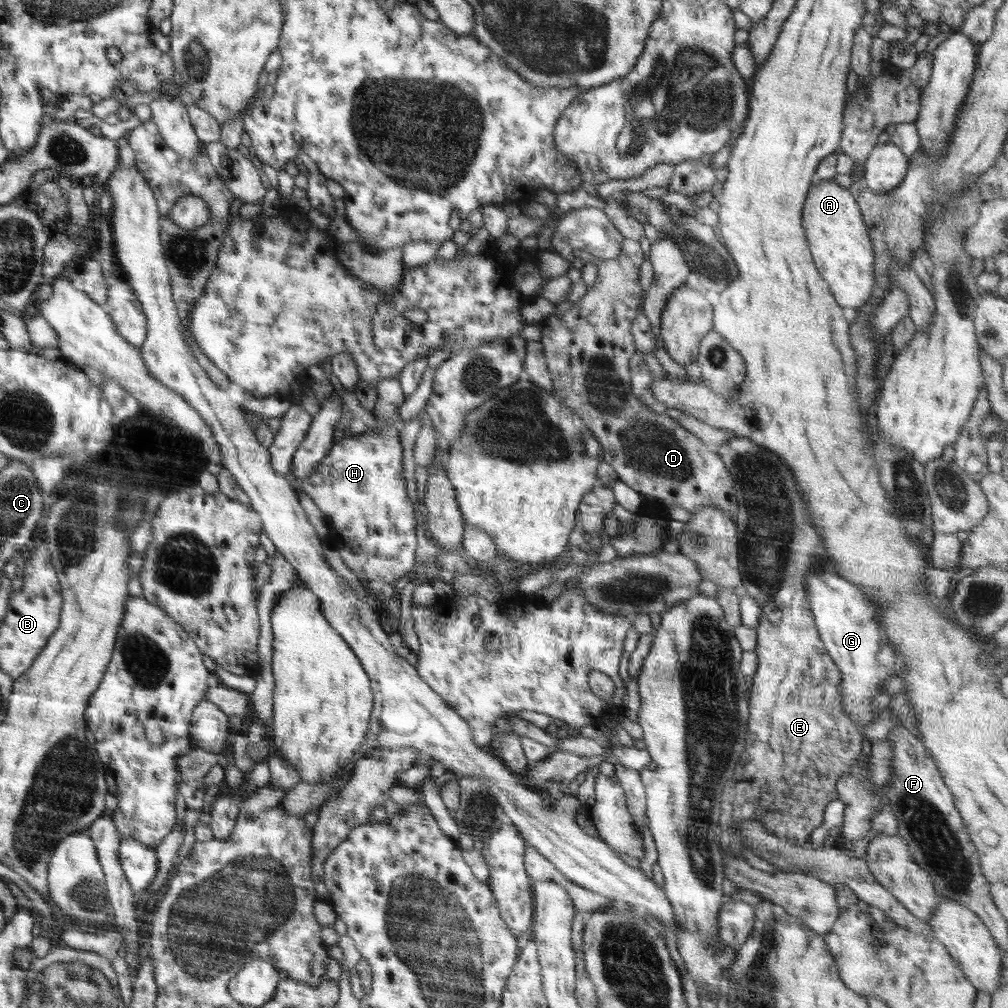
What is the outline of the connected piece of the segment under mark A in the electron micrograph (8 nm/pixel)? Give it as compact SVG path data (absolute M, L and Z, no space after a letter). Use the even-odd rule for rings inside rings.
M836 180L822 181L820 184L812 185L802 210L802 226L816 270L828 283L836 302L841 307L848 306L856 309L862 307L870 299L872 285L874 285L874 250L855 194L838 185Z

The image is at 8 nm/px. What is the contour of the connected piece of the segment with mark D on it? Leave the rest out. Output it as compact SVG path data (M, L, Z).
M626 238L622 242L622 252L616 258L595 262L597 278L586 294L564 314L550 315L543 322L539 342L543 346L554 394L561 399L564 407L580 417L594 439L601 444L603 461L614 469L618 479L637 493L652 499L653 505L682 507L690 513L703 507L713 507L734 519L738 511L734 483L720 455L678 425L674 418L642 407L632 393L629 363L636 355L637 348L630 329L644 298L639 273L644 261L639 241Z

